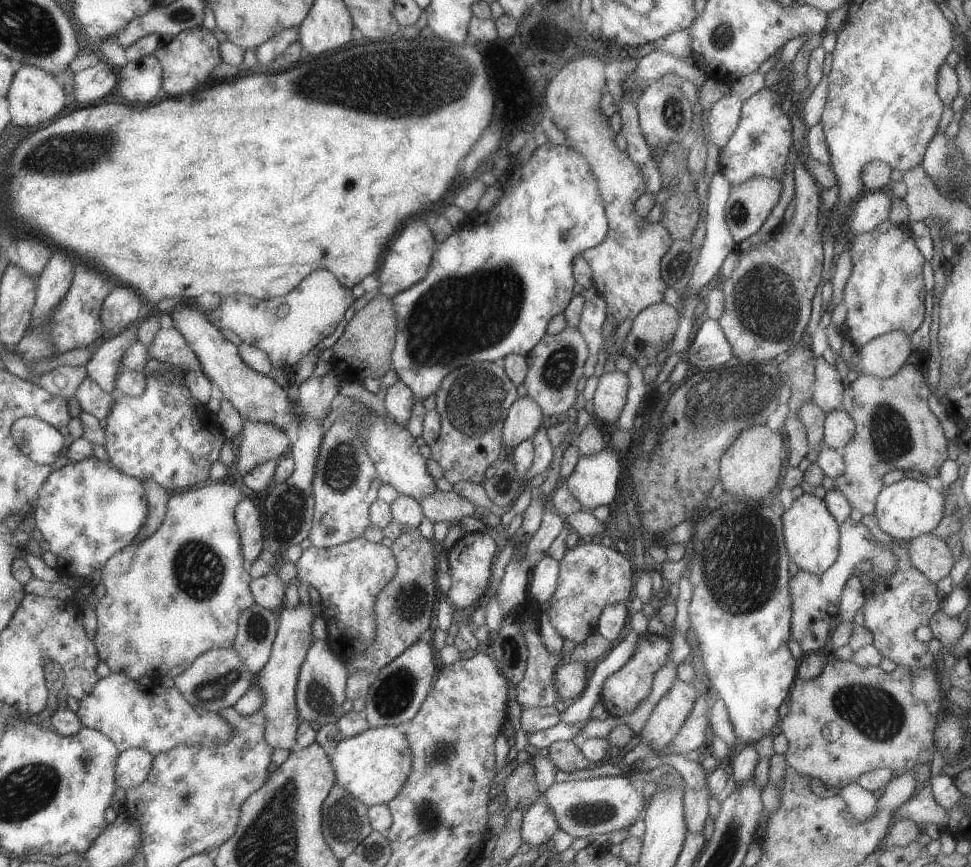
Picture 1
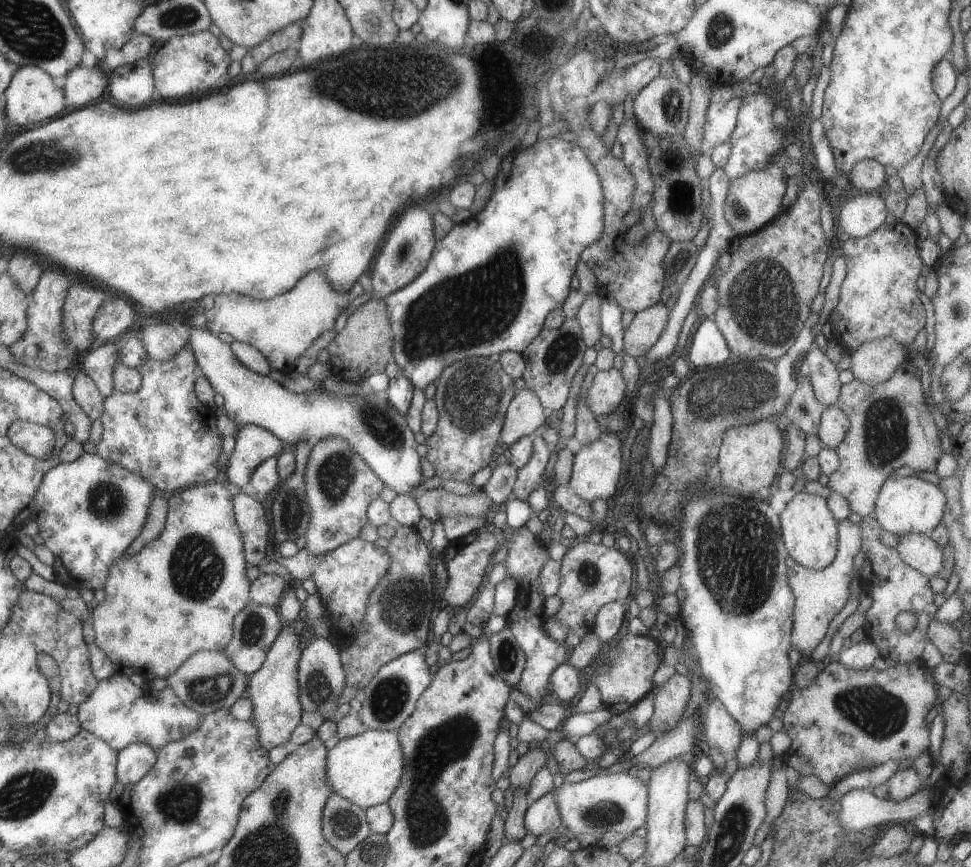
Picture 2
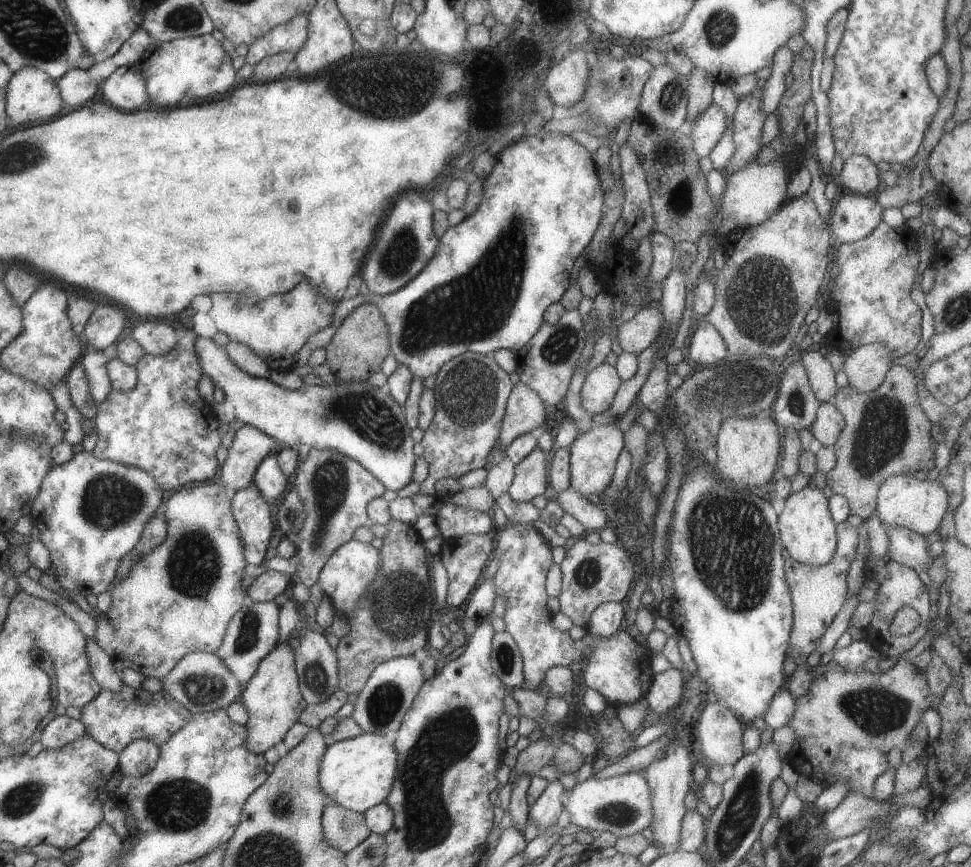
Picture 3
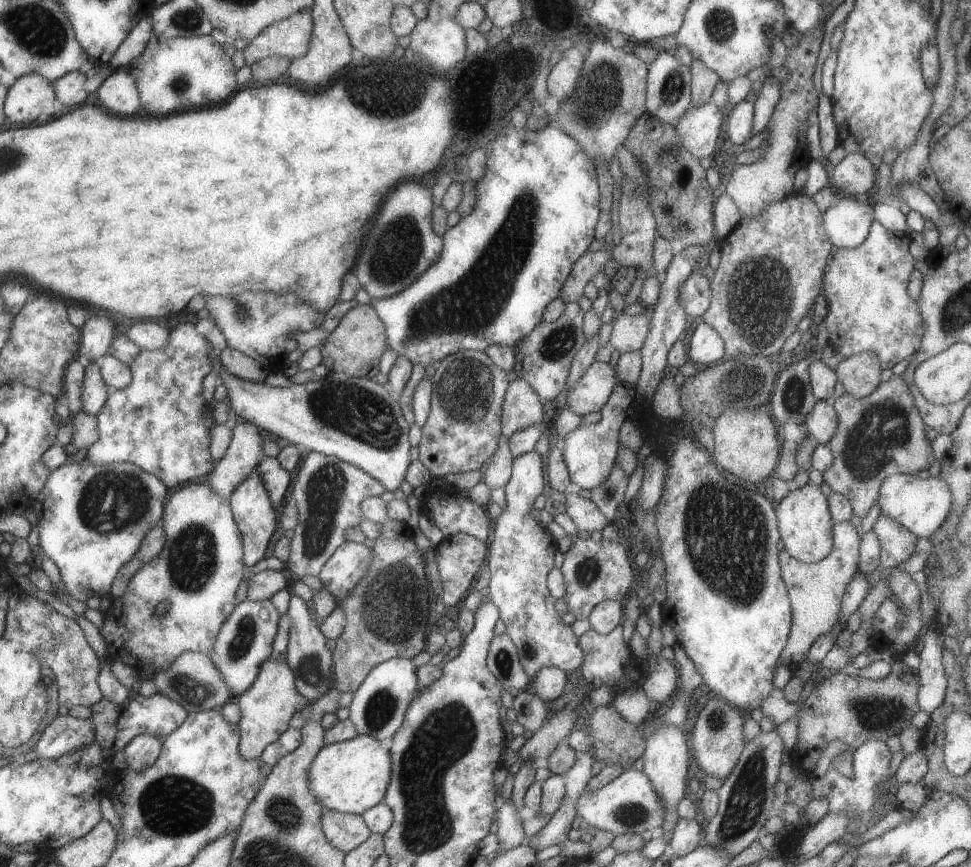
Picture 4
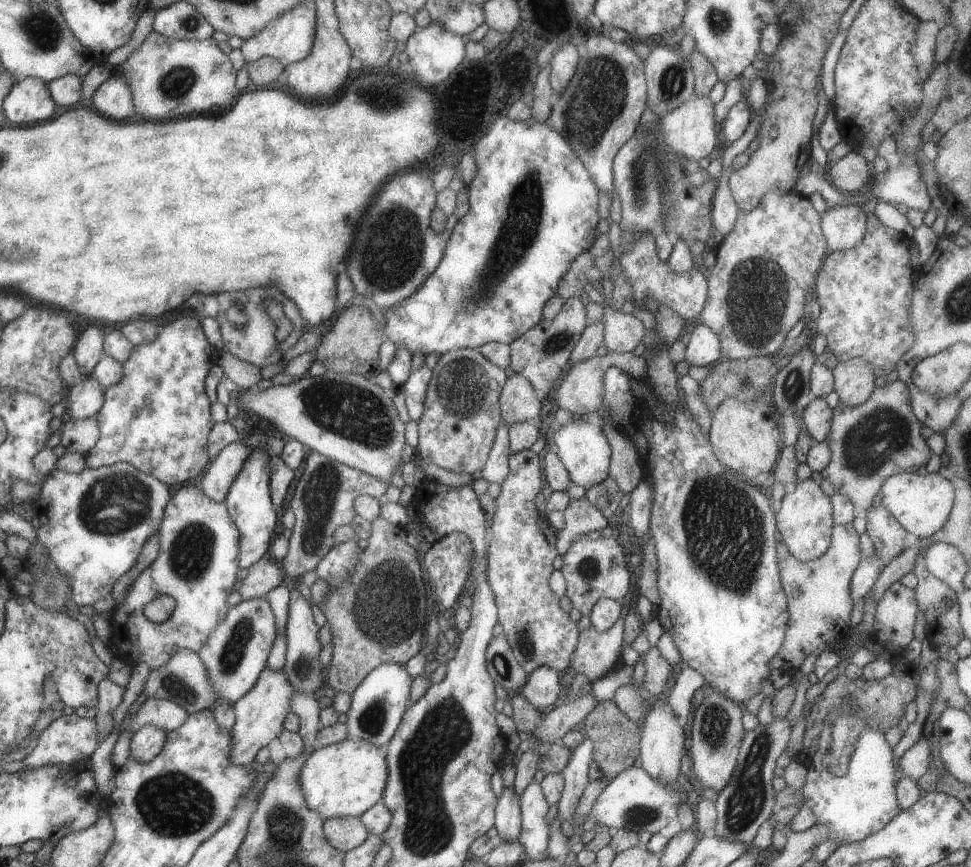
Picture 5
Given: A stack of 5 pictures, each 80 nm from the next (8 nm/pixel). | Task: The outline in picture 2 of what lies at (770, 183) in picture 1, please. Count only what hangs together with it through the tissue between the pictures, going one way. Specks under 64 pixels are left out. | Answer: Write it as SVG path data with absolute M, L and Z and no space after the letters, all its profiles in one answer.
M767 168L765 171L749 171L736 179L728 179L728 193L724 200L724 217L727 224L733 229L735 237L753 234L770 223L782 208L783 194L786 184L781 181L781 175L774 169Z

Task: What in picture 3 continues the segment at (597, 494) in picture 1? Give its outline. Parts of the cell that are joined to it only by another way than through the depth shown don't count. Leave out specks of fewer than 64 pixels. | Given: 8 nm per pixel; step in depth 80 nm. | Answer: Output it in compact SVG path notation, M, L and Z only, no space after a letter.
M596 424L586 433L577 434L569 445L570 487L584 497L589 494L601 495L611 482L617 457L623 447L624 436L613 424Z

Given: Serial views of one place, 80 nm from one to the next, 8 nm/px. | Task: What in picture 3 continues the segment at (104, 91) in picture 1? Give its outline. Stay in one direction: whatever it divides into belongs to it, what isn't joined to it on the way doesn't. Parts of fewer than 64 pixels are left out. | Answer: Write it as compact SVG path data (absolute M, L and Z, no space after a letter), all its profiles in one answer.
M87 69L70 70L58 83L65 104L71 106L80 106L93 98L99 88L99 83L90 81Z

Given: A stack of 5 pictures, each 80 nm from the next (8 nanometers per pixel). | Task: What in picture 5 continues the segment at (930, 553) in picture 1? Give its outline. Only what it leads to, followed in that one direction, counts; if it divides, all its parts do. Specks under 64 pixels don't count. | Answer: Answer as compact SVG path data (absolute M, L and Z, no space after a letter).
M881 504L867 510L865 522L866 533L871 537L882 569L904 549L903 538L906 530Z

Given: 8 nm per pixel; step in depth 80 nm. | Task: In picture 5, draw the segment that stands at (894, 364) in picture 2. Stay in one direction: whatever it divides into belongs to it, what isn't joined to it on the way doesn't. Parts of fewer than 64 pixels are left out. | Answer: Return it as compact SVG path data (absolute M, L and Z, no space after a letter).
M853 357L839 361L831 370L834 378L834 391L844 405L857 406L865 402L875 386L876 376L872 366L864 358Z

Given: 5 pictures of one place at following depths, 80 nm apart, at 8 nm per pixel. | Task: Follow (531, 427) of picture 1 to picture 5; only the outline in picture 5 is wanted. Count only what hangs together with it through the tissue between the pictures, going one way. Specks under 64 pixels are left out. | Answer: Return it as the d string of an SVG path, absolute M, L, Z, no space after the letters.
M517 373L504 382L498 399L500 417L507 428L523 421L537 423L546 407L544 399L529 381Z

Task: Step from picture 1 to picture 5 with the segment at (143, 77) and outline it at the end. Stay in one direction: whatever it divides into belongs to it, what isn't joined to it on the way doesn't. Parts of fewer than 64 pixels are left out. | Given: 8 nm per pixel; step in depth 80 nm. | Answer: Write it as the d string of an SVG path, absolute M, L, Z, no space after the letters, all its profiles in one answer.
M111 75L94 90L93 108L111 120L125 121L135 117L132 92L123 77Z

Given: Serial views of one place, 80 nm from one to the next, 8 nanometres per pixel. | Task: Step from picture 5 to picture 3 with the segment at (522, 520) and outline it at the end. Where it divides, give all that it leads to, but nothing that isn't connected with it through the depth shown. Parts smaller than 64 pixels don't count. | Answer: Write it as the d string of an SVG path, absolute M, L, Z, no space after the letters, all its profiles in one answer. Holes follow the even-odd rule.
M536 446L514 465L514 477L507 494L518 503L530 501L533 496L545 492L547 484L547 468L545 468L545 454ZM519 523L498 528L491 558L499 558L499 566L494 574L495 594L506 598L503 620L506 631L513 637L522 656L523 690L543 689L546 670L561 665L568 667L571 662L583 660L583 654L574 649L567 633L556 631L552 625L552 614L547 610L548 594L545 577L553 564L551 547L530 523Z

